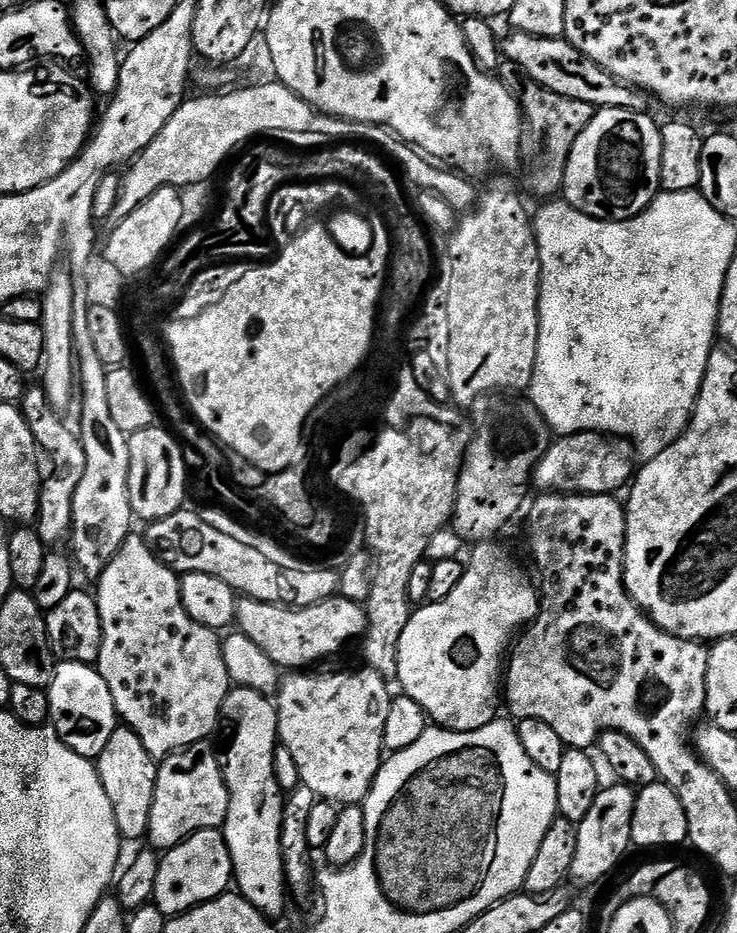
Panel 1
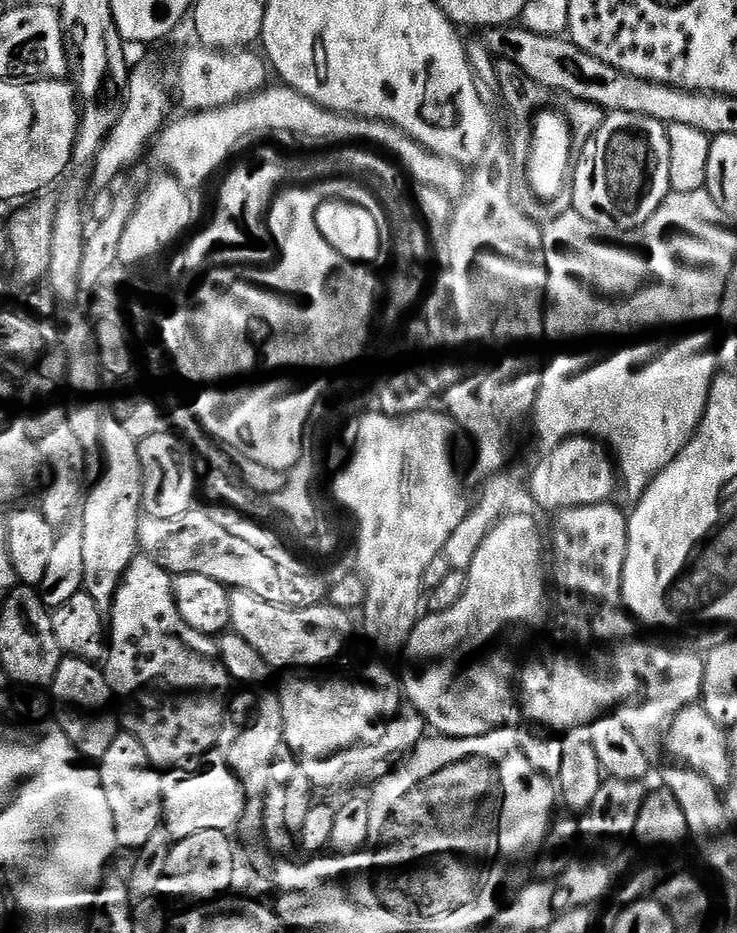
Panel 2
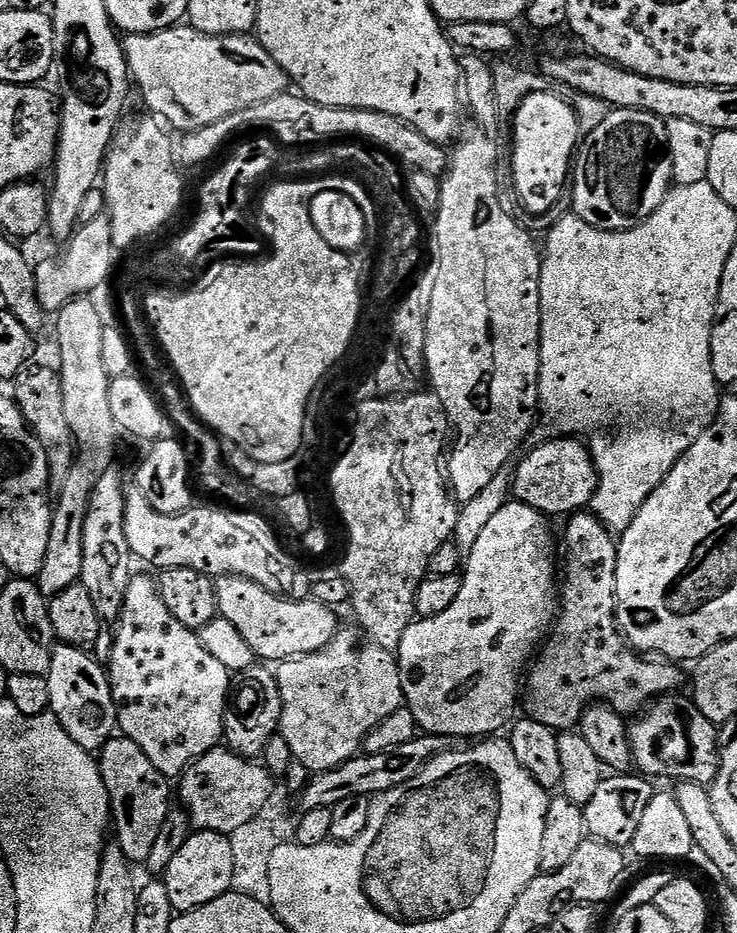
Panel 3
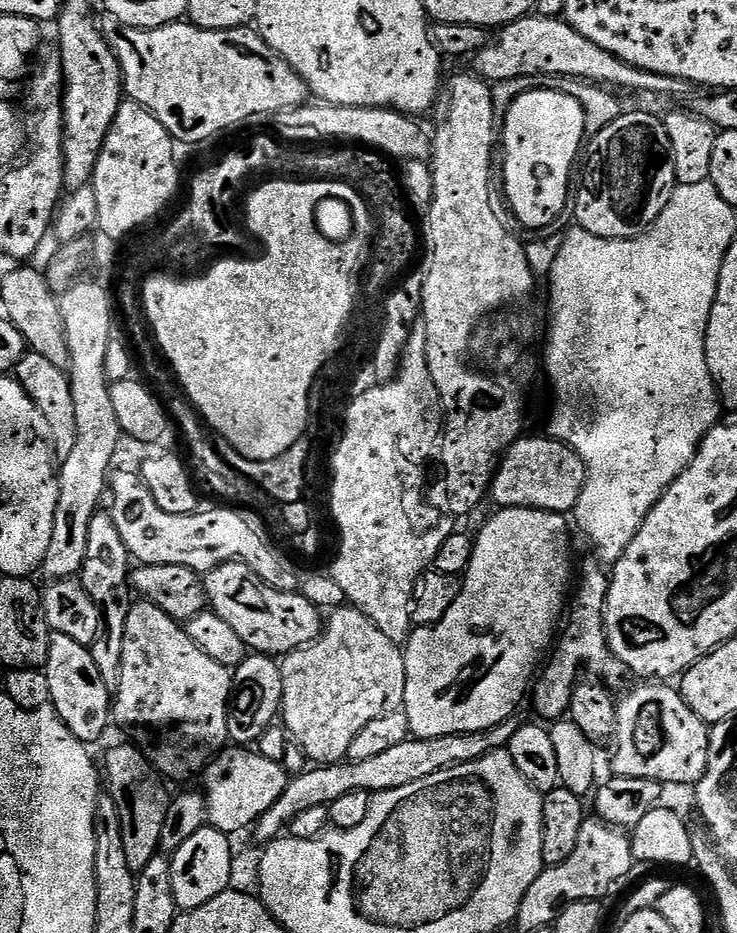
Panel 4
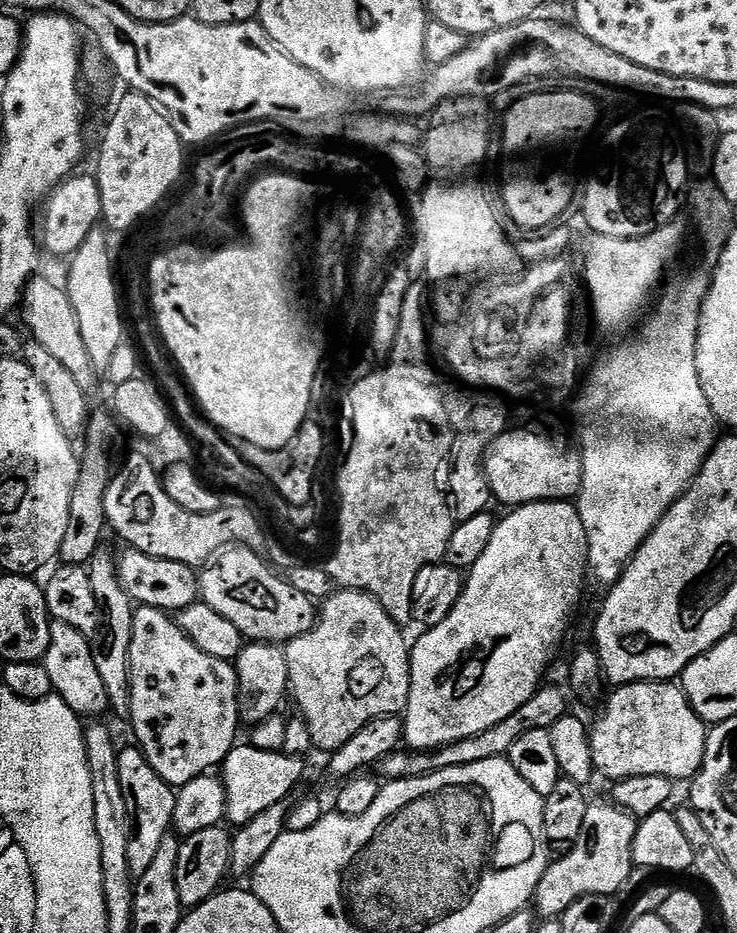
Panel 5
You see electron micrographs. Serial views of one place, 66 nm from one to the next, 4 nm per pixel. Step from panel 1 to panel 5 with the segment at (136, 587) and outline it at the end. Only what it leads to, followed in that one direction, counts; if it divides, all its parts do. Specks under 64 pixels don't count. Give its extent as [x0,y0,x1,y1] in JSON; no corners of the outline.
[128,607,241,790]

